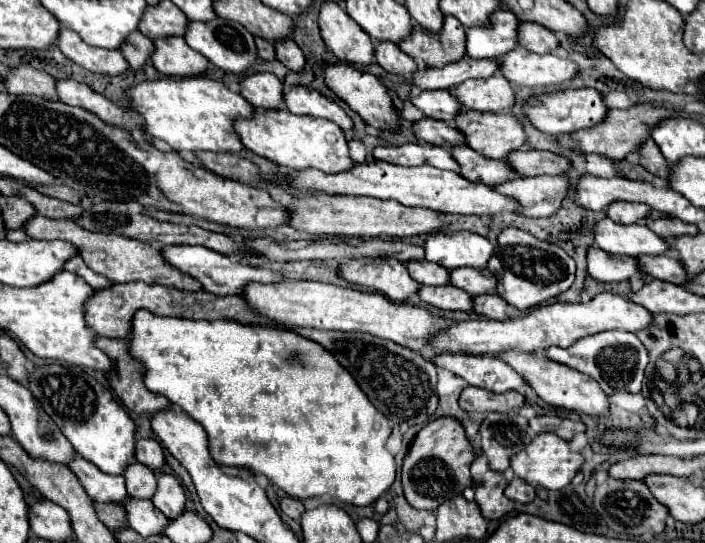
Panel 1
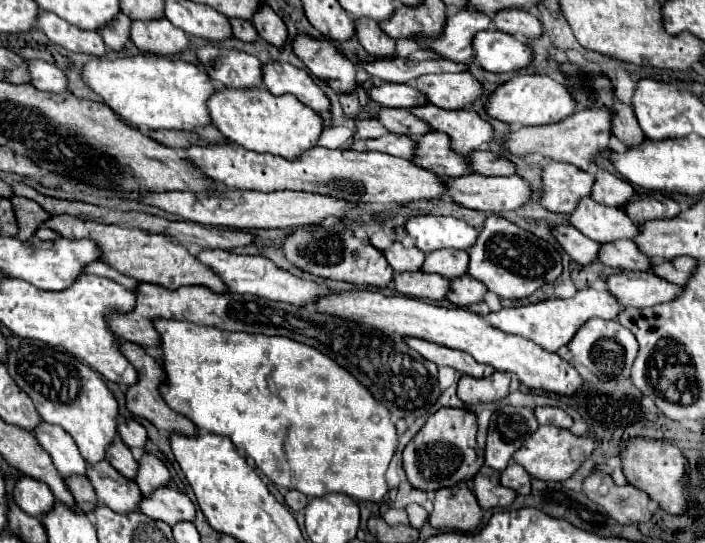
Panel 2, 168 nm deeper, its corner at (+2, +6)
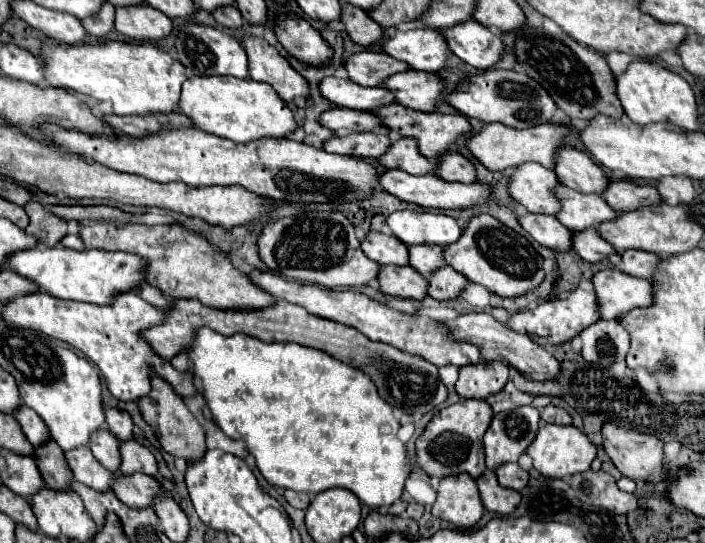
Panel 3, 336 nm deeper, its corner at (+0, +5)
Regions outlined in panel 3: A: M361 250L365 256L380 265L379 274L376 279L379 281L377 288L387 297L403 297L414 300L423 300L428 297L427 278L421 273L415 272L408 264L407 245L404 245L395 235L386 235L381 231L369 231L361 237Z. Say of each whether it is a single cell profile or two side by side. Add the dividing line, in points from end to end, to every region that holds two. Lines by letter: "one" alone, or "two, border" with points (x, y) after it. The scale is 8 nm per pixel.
A: two, border (407, 264), (390, 263), (380, 265)

